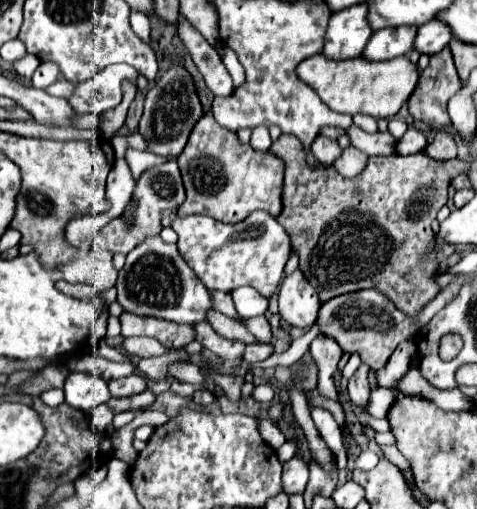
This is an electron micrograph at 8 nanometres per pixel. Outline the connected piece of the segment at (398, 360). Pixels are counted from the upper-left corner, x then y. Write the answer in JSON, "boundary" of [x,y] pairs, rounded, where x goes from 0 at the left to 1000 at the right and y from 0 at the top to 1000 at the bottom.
{"boundary":[[[864,666],[839,674],[830,682],[830,690],[822,694],[822,701],[813,705],[813,713],[797,729],[788,729],[792,756],[830,764],[834,749],[855,733],[855,721],[860,721],[860,709],[868,697],[872,697],[872,678]]]}

